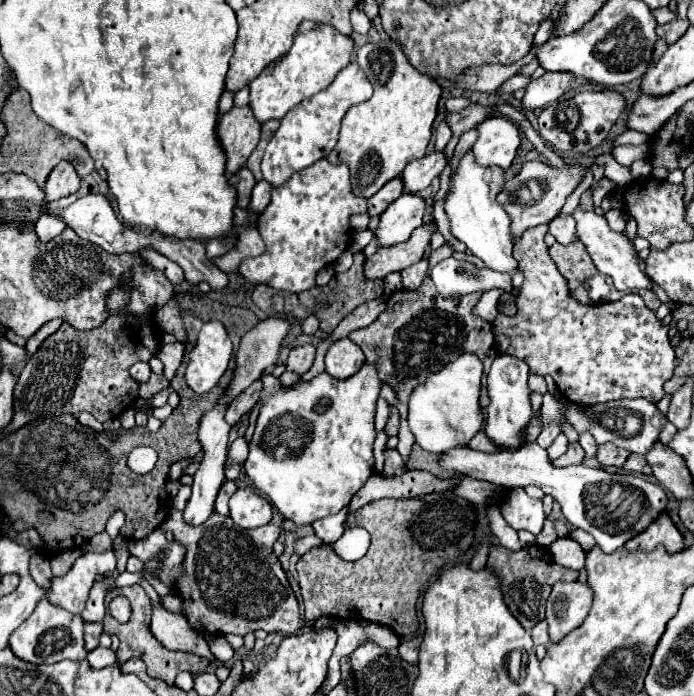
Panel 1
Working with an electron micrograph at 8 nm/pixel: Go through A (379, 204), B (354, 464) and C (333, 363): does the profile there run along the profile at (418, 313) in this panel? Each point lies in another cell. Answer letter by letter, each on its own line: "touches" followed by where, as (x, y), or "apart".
A: apart
B: touches (375, 369)
C: touches (359, 347)

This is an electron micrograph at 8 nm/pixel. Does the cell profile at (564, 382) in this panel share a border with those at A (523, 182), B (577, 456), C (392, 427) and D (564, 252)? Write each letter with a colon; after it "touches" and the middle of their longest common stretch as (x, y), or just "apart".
A: touches (529, 228)
B: apart
C: apart
D: touches (570, 286)

